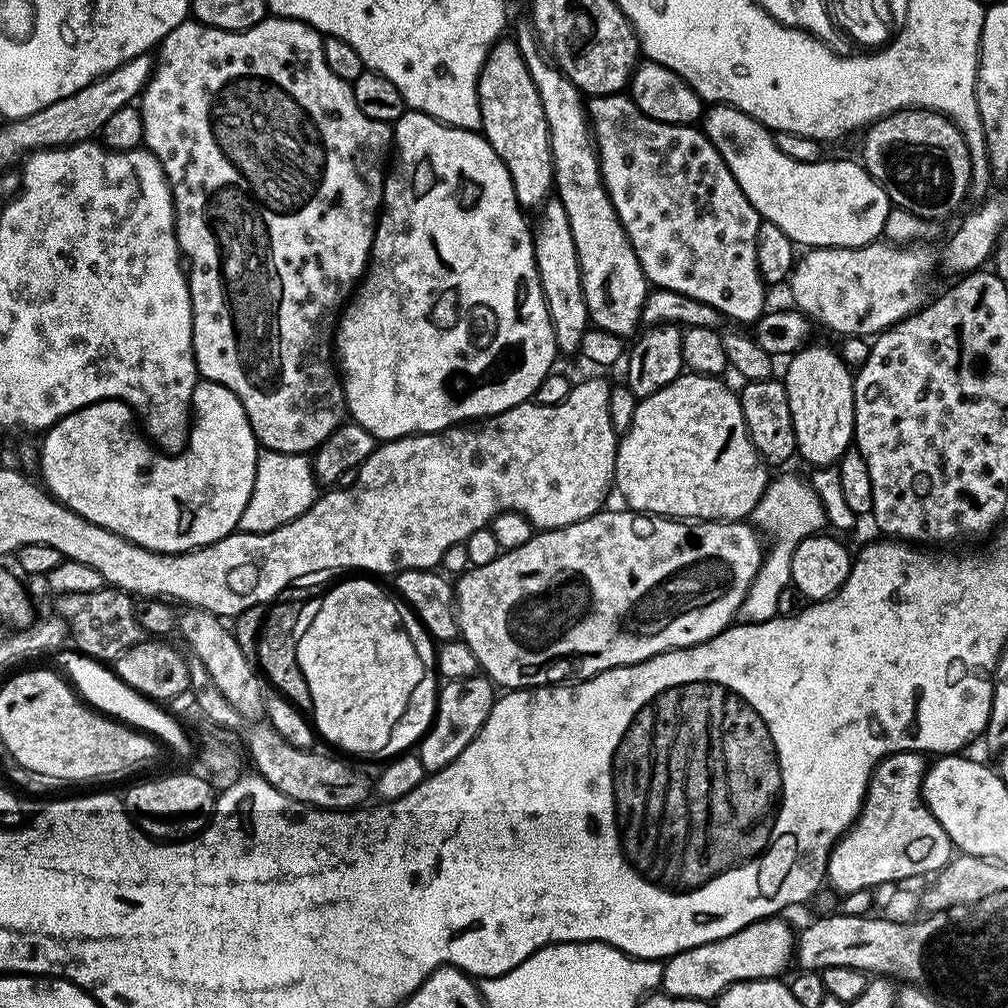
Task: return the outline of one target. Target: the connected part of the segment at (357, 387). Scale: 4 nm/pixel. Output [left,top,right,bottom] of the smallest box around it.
[334,110,558,441]

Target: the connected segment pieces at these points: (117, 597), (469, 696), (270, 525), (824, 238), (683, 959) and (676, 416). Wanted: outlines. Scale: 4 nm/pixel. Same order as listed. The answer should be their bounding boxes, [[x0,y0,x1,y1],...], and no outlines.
[[55,586,146,662],[418,674,494,773],[239,449,317,532],[702,104,890,249],[661,918,795,1001],[614,374,770,520]]

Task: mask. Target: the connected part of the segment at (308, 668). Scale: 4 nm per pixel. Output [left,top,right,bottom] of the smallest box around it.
[296,579,433,758]

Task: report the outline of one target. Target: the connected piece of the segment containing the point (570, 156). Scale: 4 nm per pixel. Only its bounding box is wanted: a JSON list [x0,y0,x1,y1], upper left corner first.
[514,22,650,338]

